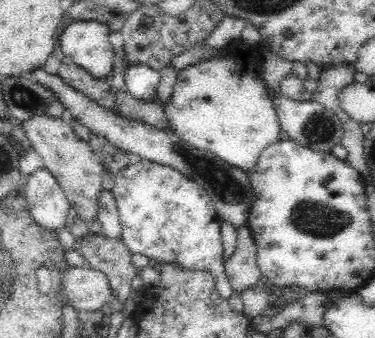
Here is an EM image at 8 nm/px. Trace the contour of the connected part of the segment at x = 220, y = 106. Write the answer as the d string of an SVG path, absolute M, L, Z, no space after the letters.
M236 39L224 48L224 54L189 62L184 68L177 70L172 97L164 106L168 131L194 148L210 151L226 163L246 172L250 171L264 149L283 136L276 110L272 106L272 98L268 96L262 77L262 47L263 44L250 46L245 40Z

